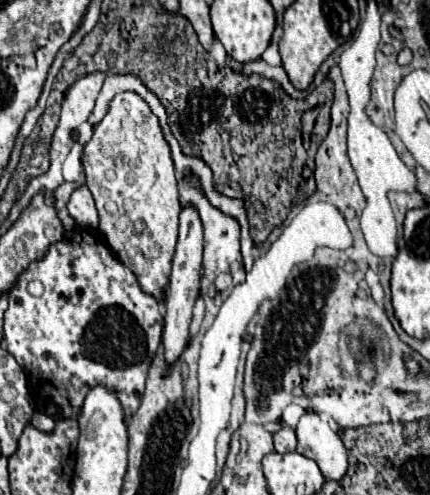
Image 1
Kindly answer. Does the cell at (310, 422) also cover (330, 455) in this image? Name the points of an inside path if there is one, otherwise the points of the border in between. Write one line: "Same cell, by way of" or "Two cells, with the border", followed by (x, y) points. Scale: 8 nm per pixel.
Same cell, by way of (315, 441)

